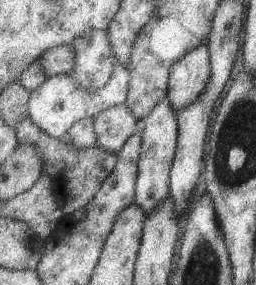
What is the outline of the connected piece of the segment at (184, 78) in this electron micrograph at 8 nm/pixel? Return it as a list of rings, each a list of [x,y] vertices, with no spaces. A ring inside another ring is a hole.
[[[206,41],[171,68],[168,96],[177,118],[178,111],[194,105],[207,92],[211,78],[211,52]]]

